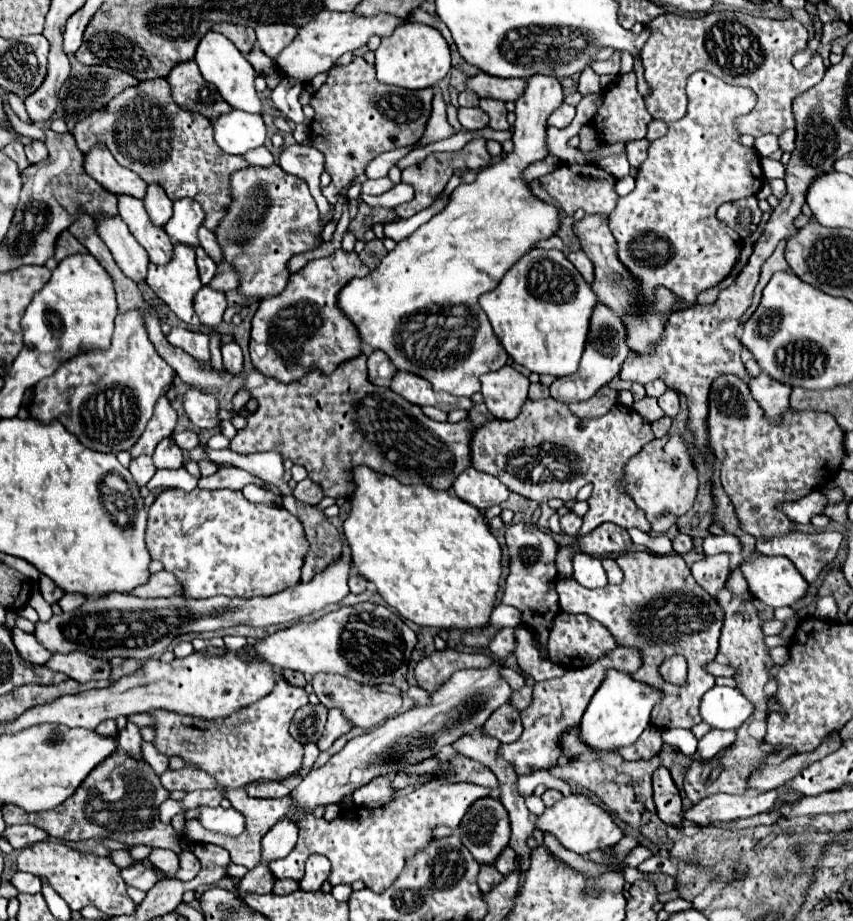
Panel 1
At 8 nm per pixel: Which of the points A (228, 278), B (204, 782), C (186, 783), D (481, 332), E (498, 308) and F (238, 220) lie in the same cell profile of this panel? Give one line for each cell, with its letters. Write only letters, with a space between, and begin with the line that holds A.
A
B C
D
E
F

